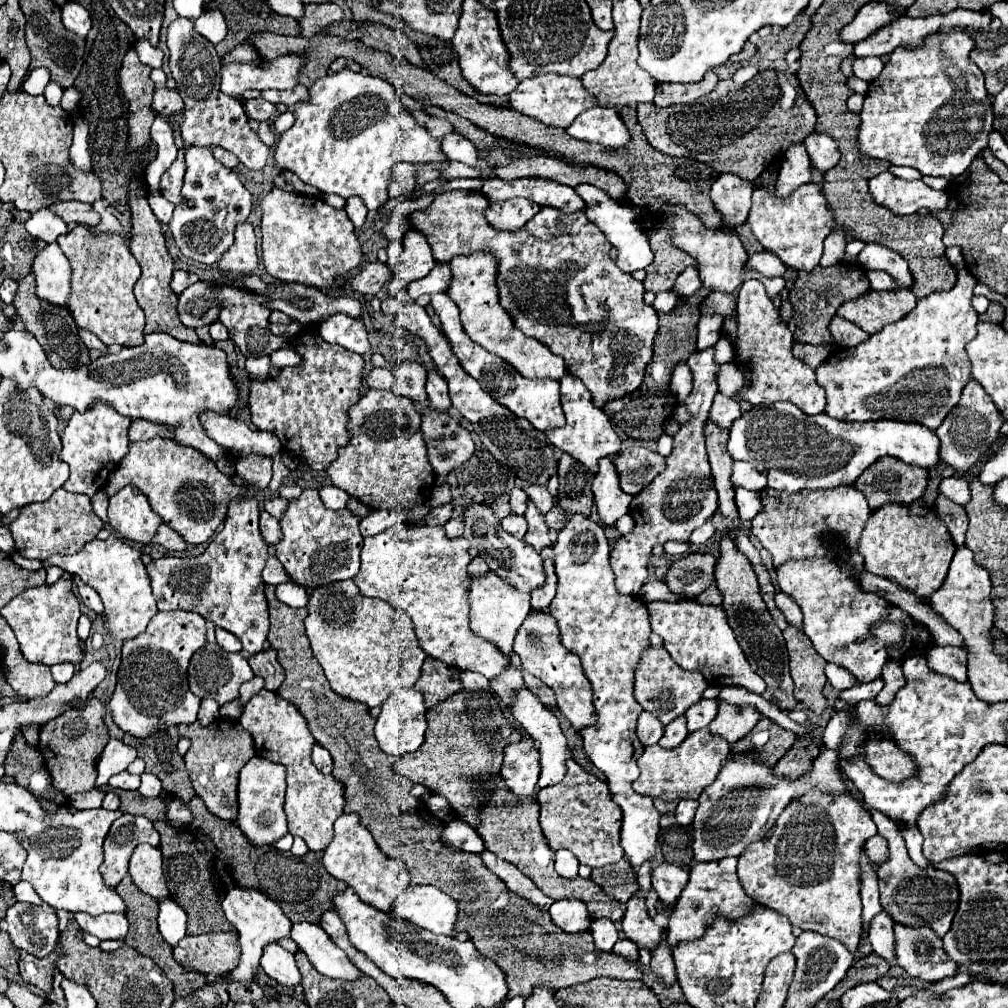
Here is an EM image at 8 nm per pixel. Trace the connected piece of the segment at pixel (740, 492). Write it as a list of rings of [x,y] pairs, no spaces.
[[[735,486],[735,506],[739,510],[741,520],[751,520],[761,510],[759,492],[747,492],[745,488]]]

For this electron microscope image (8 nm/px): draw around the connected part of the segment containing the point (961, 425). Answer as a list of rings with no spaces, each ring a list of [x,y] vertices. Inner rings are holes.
[[[971,380],[961,394],[959,406],[955,406],[955,410],[951,410],[951,414],[947,414],[947,418],[941,422],[941,426],[935,430],[939,440],[941,440],[941,450],[939,450],[939,458],[949,464],[955,472],[959,474],[967,474],[973,470],[975,464],[979,464],[979,460],[989,452],[989,448],[997,442],[999,438],[999,430],[1005,424],[1003,414],[997,410],[997,406],[993,404],[993,400],[985,394],[985,390],[979,386],[979,382]]]

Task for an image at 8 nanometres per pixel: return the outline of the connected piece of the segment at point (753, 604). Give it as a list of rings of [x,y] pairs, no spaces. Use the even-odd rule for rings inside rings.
[[[723,534],[719,542],[719,560],[715,566],[715,578],[717,578],[719,592],[723,594],[723,610],[727,614],[727,622],[735,632],[735,638],[741,644],[741,650],[745,652],[753,672],[757,672],[767,684],[763,698],[777,698],[781,704],[781,710],[795,708],[797,700],[793,696],[793,680],[789,676],[787,648],[785,648],[781,630],[775,626],[759,594],[759,582],[755,578],[751,562],[747,562],[747,558],[743,558],[739,550],[735,550],[735,542],[731,542],[727,534]]]

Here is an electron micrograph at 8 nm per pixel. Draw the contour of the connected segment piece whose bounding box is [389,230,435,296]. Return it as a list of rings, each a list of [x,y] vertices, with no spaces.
[[[409,230],[403,240],[401,260],[395,268],[393,280],[389,282],[389,294],[397,296],[409,286],[409,282],[427,276],[433,266],[435,266],[435,260],[431,256],[431,248],[427,240],[417,230]]]

